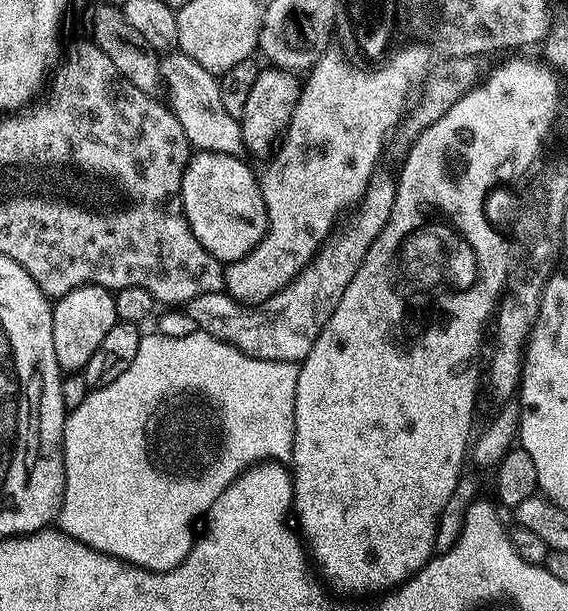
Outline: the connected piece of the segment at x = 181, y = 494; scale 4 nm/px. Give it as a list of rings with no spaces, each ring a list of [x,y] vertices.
[[[157,332],[143,333],[136,360],[128,367],[128,372],[112,384],[91,389],[85,400],[66,415],[66,427],[62,433],[62,459],[66,469],[66,483],[62,507],[56,519],[56,526],[62,534],[75,543],[106,555],[110,559],[137,567],[140,570],[161,572],[179,566],[194,547],[196,530],[194,521],[201,519],[214,501],[226,488],[237,481],[239,475],[246,473],[255,464],[273,460],[282,464],[294,453],[294,409],[296,408],[296,380],[299,363],[273,362],[249,358],[235,346],[216,340],[210,334],[201,332],[192,336],[164,336]]]

